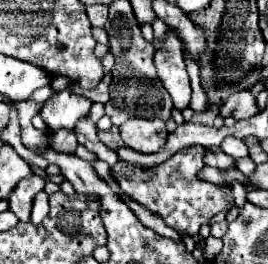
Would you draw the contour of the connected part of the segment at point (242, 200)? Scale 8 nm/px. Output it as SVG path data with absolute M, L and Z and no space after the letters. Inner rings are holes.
M233 181L231 187L233 191L235 205L238 208L243 207L247 202L246 199L247 192L245 187L238 181Z

